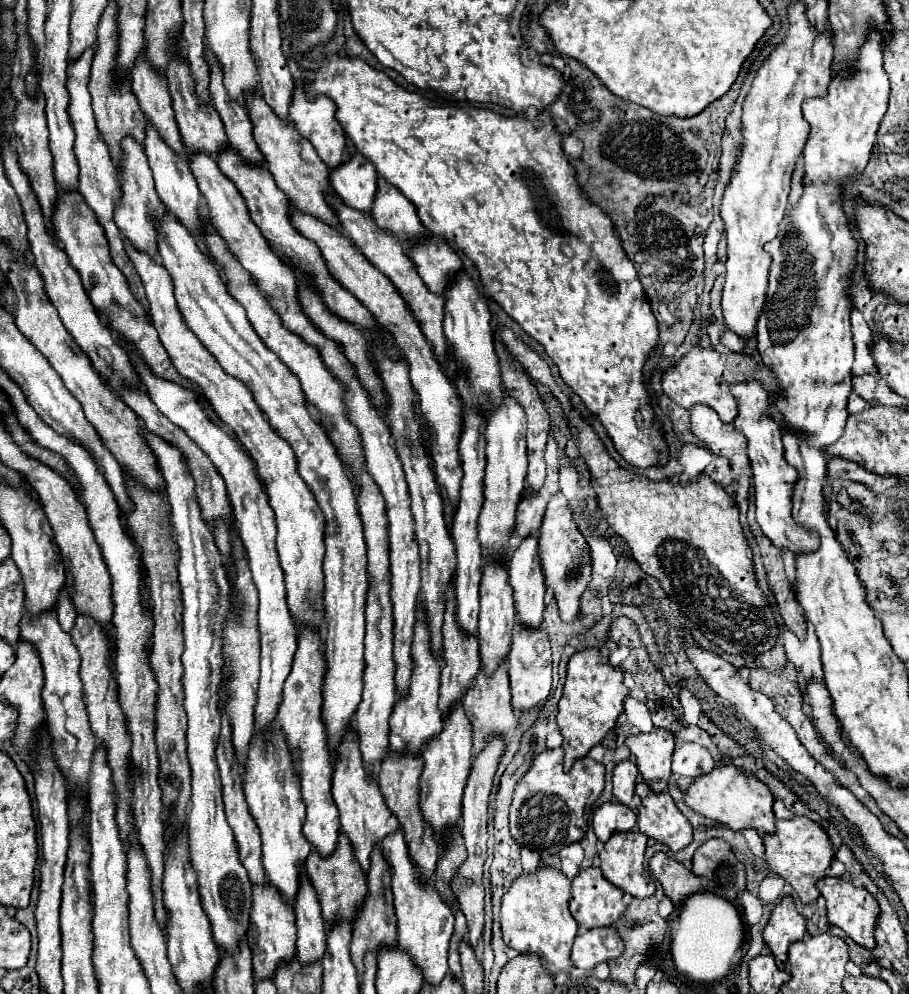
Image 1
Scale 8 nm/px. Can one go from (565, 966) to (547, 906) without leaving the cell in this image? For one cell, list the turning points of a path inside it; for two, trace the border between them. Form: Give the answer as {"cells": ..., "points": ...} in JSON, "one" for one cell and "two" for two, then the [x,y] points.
{"cells":"one","points":[[556,958],[546,943],[537,920]]}

